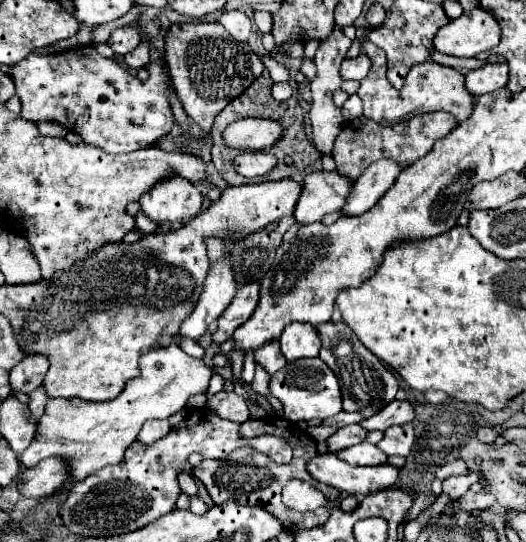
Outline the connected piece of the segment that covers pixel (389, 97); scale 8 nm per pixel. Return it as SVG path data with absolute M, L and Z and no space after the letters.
M364 41L364 55L370 57L372 69L366 75L366 79L360 81L358 97L364 101L364 115L380 125L394 125L398 121L404 121L414 115L422 115L422 111L446 111L456 117L456 123L466 121L474 111L474 95L464 87L464 75L456 69L438 65L434 61L414 65L404 81L404 87L396 91L390 81L386 79L386 57L380 47L376 47L370 41Z

